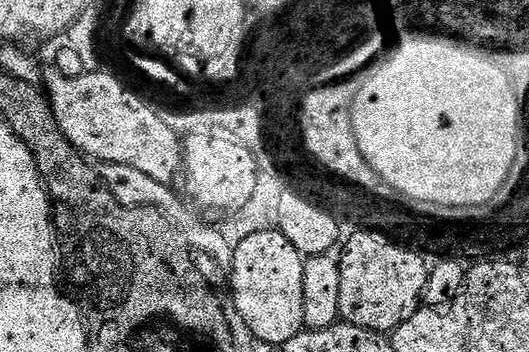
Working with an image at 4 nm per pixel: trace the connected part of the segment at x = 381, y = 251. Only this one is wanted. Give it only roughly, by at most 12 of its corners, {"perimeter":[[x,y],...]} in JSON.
{"perimeter":[[375,229],[339,248],[339,318],[388,333],[421,302],[425,256]]}

